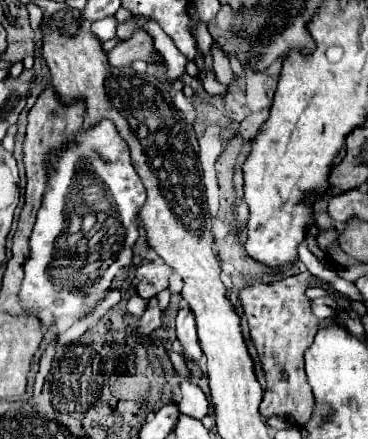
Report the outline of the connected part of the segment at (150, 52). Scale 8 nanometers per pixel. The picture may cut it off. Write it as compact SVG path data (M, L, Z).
M137 28L131 38L123 40L107 54L107 60L111 66L123 68L123 66L131 66L135 60L145 60L147 64L159 62L163 60L163 56L155 50L151 36L145 34L141 28Z

